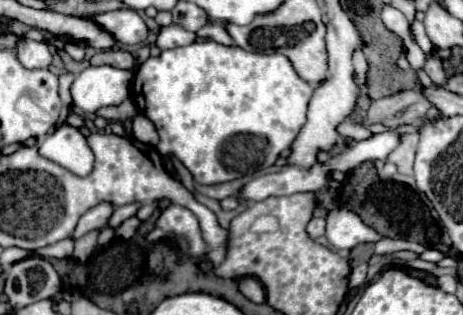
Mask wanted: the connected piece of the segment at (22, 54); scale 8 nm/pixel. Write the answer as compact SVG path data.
M21 40L17 46L17 58L25 68L47 68L51 64L51 52L45 42Z

